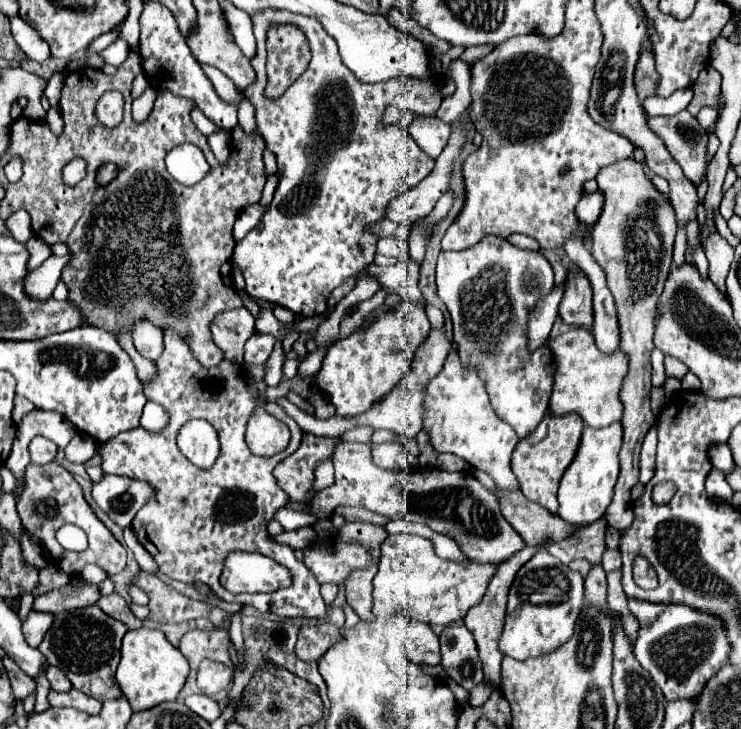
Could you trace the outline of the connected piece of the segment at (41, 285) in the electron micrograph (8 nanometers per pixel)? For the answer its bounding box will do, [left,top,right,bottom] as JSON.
[24,254,72,299]

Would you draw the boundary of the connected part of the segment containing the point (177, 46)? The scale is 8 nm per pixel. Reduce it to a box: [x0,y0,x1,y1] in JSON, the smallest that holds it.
[140,1,238,131]

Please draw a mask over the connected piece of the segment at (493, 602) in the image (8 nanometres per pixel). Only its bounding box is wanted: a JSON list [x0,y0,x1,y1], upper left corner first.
[464,547,538,691]

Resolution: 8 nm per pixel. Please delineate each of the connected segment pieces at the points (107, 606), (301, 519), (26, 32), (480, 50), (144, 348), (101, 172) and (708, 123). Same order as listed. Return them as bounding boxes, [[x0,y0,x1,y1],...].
[[98,593,142,629],[276,507,316,531],[12,15,50,61],[460,45,494,59],[132,319,164,361],[96,163,119,187],[696,107,716,129]]

